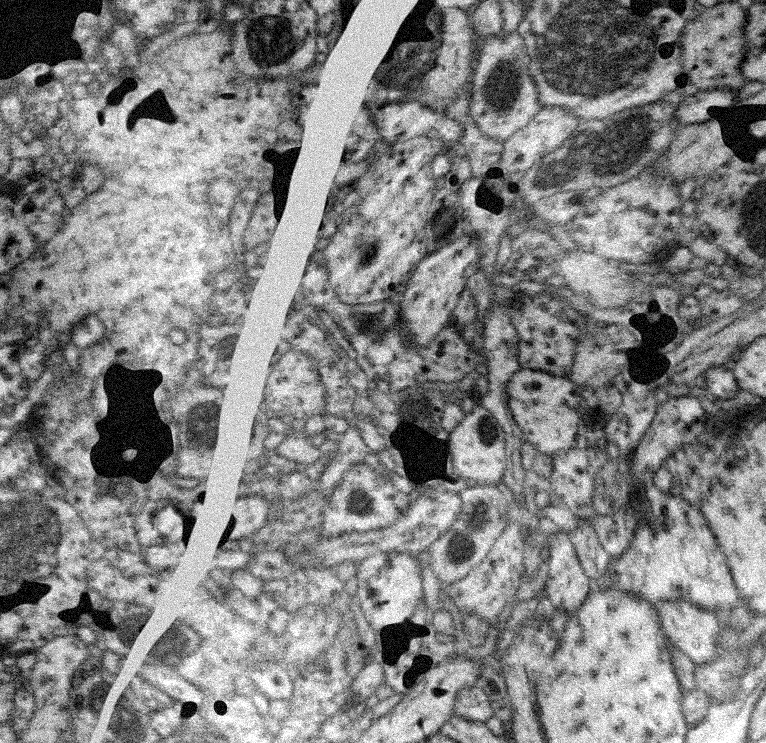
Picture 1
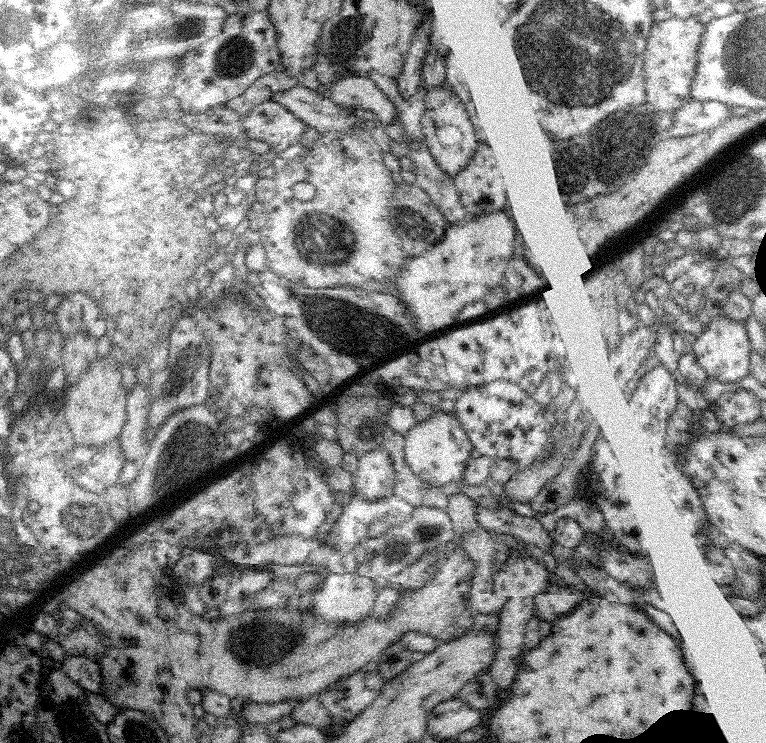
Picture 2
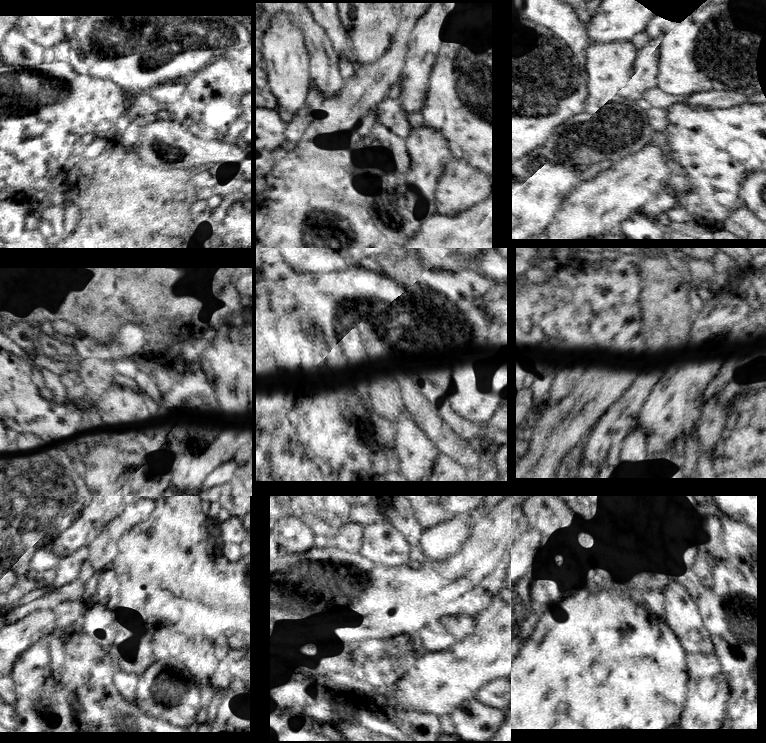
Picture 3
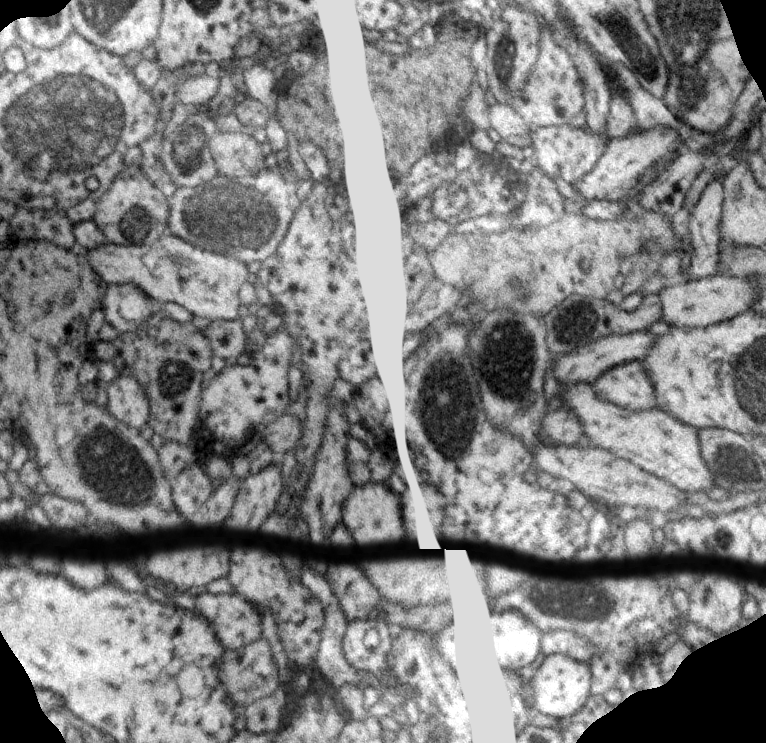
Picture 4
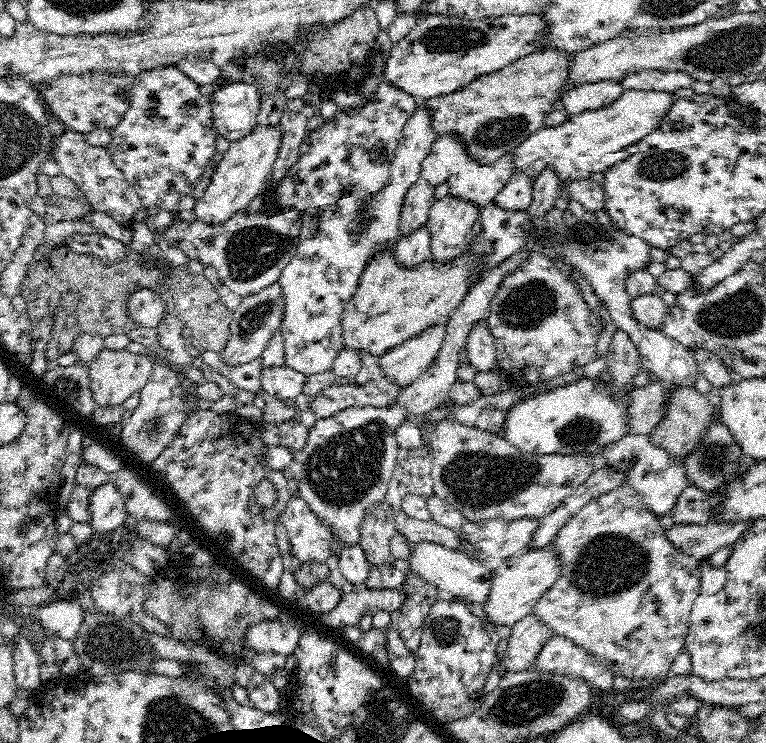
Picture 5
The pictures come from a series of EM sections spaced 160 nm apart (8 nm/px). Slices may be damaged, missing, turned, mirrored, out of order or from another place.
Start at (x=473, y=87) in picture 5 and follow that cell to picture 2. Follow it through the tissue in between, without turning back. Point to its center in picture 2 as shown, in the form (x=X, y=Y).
(x=672, y=59)

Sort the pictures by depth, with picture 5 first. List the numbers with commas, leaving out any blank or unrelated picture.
5, 4, 3, 2, 1

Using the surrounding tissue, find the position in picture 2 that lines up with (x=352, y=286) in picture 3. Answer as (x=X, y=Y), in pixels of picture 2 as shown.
(x=334, y=297)

